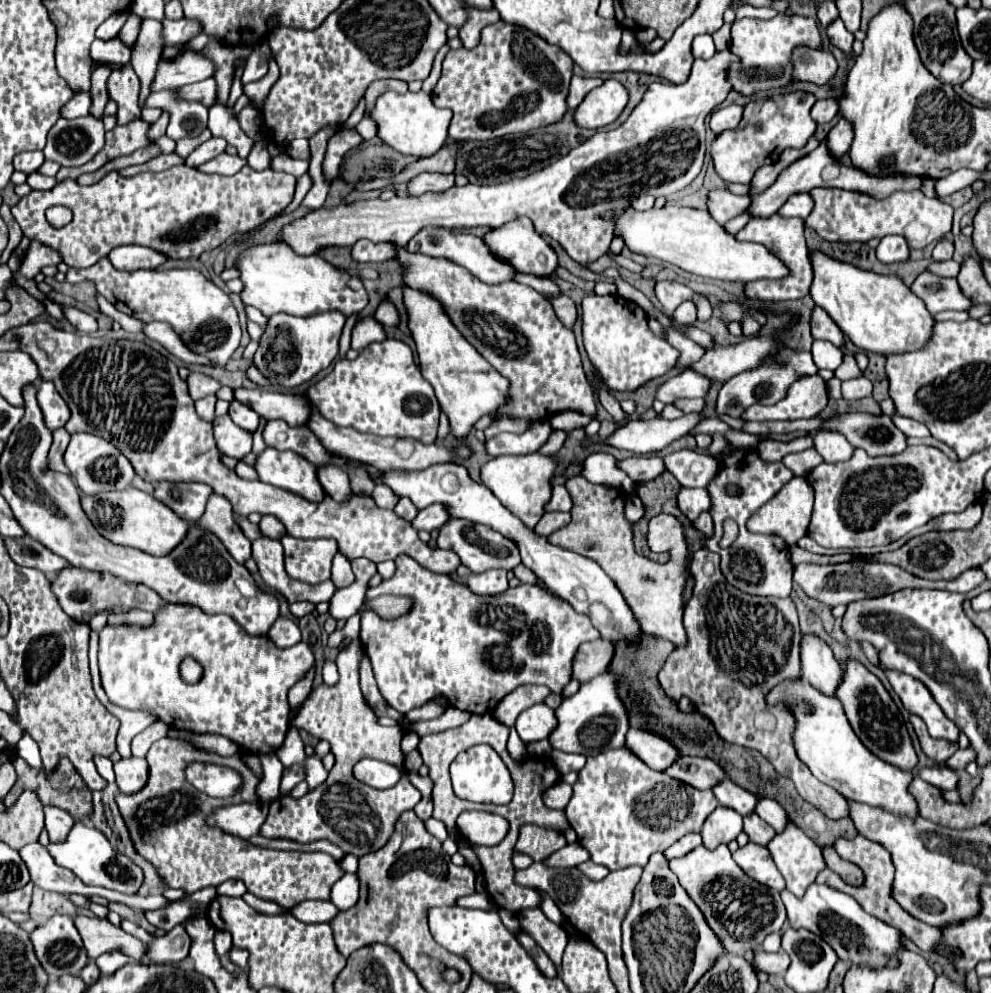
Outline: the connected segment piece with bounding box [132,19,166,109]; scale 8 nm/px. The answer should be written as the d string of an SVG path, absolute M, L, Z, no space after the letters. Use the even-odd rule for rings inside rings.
M142 21L140 35L136 45L132 47L132 67L140 79L140 109L144 109L144 103L150 95L150 85L156 75L156 67L164 49L164 37L162 37L162 23L154 21Z

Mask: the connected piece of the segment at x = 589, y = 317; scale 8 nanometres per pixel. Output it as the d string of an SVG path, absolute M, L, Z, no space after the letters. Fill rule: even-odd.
M586 295L582 299L582 335L586 353L612 391L636 391L644 383L666 375L676 367L680 351L656 337L648 327L648 315L632 301L616 295Z

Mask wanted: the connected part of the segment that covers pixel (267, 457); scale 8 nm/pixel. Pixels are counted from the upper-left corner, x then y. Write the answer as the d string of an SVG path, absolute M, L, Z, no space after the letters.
M268 447L262 455L258 455L256 473L264 483L296 493L312 503L322 501L326 495L318 481L316 467L310 467L306 459L292 451L274 451Z

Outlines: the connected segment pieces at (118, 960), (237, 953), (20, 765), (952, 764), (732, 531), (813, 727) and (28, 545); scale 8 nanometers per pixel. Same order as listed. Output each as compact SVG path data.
M118 951L100 955L100 957L96 959L96 965L98 965L98 969L102 971L102 975L114 975L120 967L124 967L124 965L128 965L128 963L130 963L130 959L128 959L126 955L122 955L122 953L118 953Z
M232 947L232 949L230 949L230 959L232 959L232 963L238 965L240 969L246 969L246 967L248 967L248 951L246 951L246 949Z
M16 757L12 763L14 763L14 767L16 767L18 781L16 781L16 785L12 787L10 795L4 799L4 805L6 805L6 807L12 807L12 805L16 803L20 791L30 789L30 791L36 791L36 793L38 793L38 797L42 799L44 805L56 805L56 807L62 807L62 809L70 811L70 815L72 815L74 819L82 817L82 815L90 815L92 793L90 793L90 789L86 787L86 783L82 781L82 777L78 775L78 771L74 769L74 765L70 763L68 757L60 757L60 761L58 761L58 765L56 765L54 771L34 769L34 767L30 767L30 765L26 765L26 761L20 759L20 757Z
M972 747L960 749L948 759L948 767L963 770L970 761L974 761L974 749Z
M732 519L724 521L724 535L720 539L720 547L730 547L730 543L738 537L738 525Z
M786 679L766 695L766 703L768 707L784 703L794 715L796 719L796 727L792 733L794 749L798 753L798 759L812 771L816 779L834 787L844 797L852 797L862 803L882 807L886 811L894 811L896 815L906 817L918 815L914 797L908 793L912 773L902 771L870 753L852 731L842 711L842 703L838 703L836 697L820 693L804 679Z
M24 535L22 539L12 539L4 537L8 555L12 557L14 563L24 565L24 567L34 567L48 577L56 575L62 567L66 567L66 561L60 555L54 555L50 549L46 549L40 541L34 541L32 537Z

